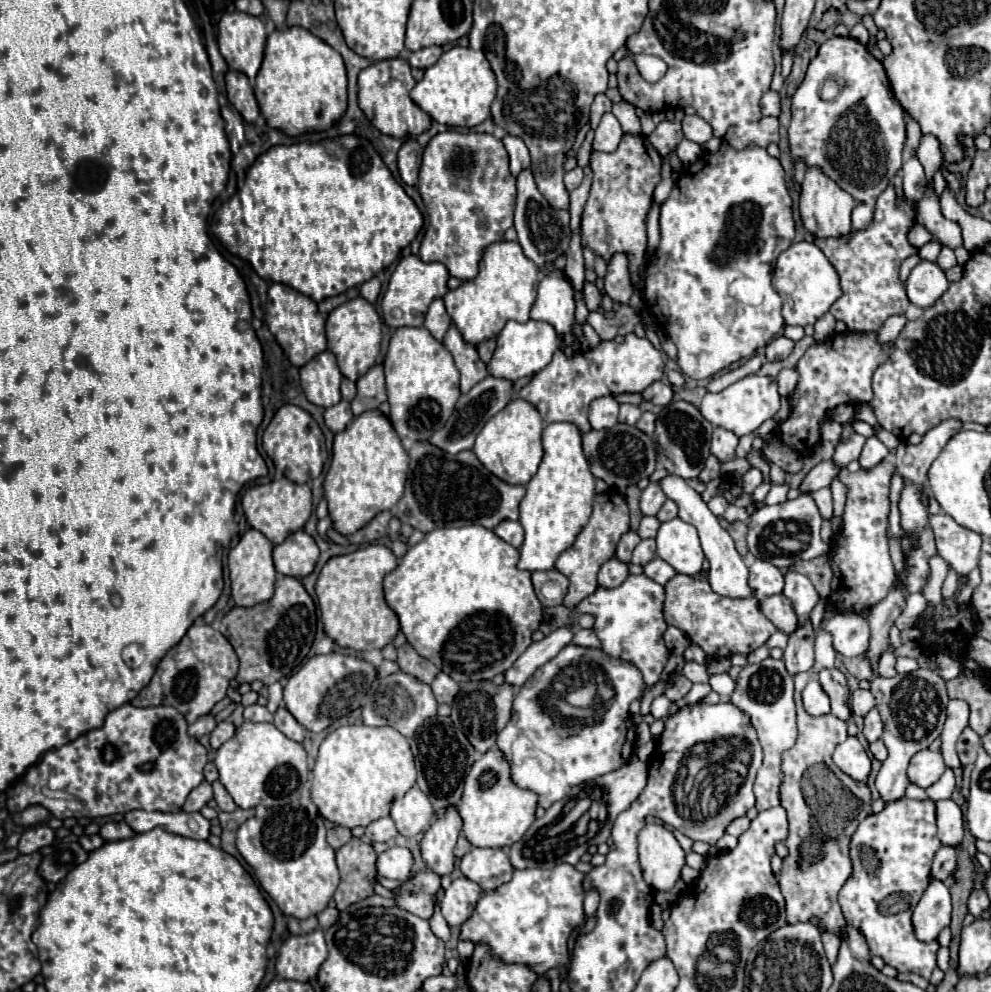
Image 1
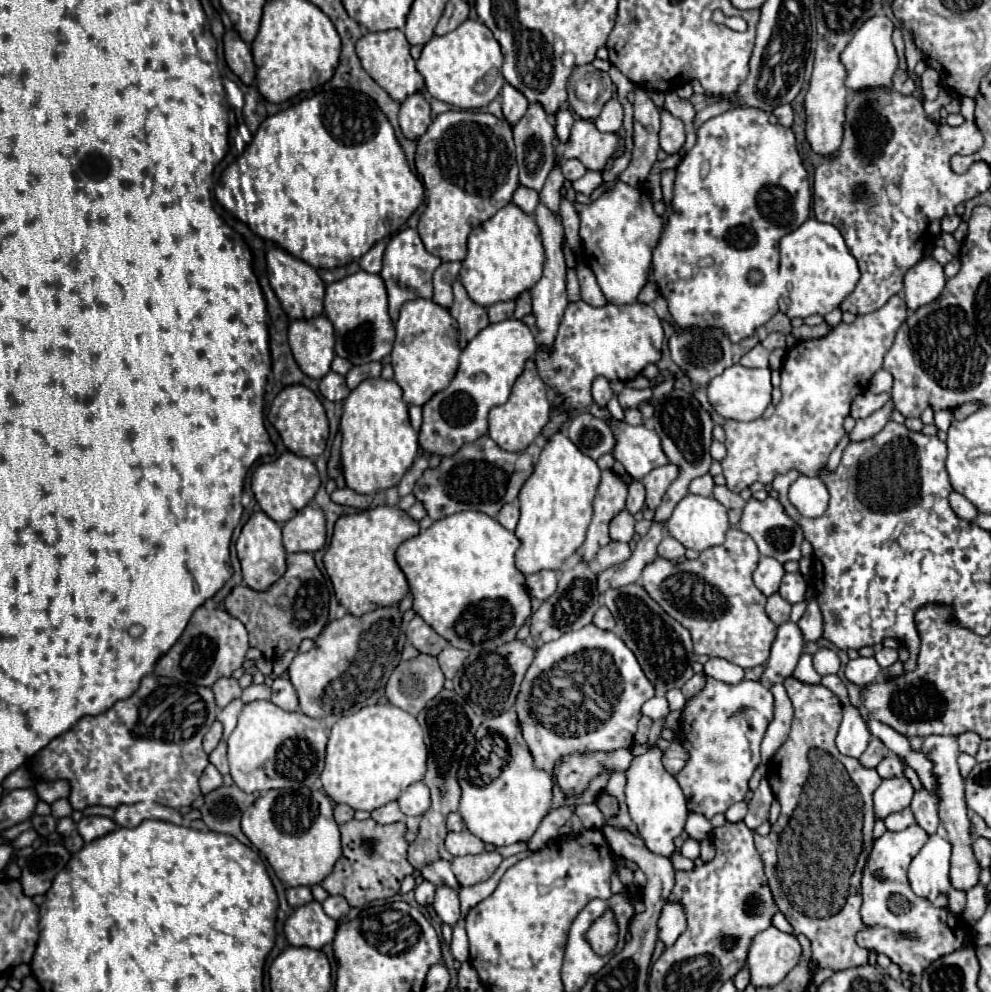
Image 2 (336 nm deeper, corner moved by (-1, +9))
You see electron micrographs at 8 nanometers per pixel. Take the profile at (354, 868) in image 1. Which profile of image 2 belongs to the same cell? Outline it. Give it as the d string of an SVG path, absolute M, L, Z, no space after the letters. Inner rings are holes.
M351 819L339 827L343 853L335 863L331 875L321 881L321 887L329 895L343 895L351 907L361 907L375 899L389 899L399 893L401 881L411 875L415 869L407 861L409 843L405 839L407 825L405 821L379 825L373 819L357 821Z

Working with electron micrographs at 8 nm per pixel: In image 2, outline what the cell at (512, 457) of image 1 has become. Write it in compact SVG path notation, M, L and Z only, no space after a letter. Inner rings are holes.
M529 359L525 363L523 373L517 377L509 401L505 405L493 407L489 413L489 437L499 443L505 451L523 451L527 445L531 445L545 427L551 413L551 401L549 401L549 389L543 383L535 359Z

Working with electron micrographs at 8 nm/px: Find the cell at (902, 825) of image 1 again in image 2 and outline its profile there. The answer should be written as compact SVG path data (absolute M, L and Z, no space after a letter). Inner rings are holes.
M917 823L907 827L907 831L887 831L875 841L863 869L861 919L871 929L857 933L857 945L875 953L885 953L895 965L899 965L901 971L909 975L921 975L923 969L935 959L949 955L951 951L957 951L973 941L971 927L961 921L959 915L953 915L947 907L937 909L929 899L917 897L907 881L907 867L927 839L929 835ZM901 933L909 933L913 937L899 937Z

